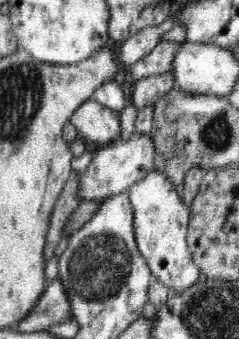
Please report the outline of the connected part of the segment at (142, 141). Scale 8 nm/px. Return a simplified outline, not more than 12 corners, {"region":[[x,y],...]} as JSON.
{"region":[[150,134],[99,146],[79,198],[106,200],[154,169]]}

